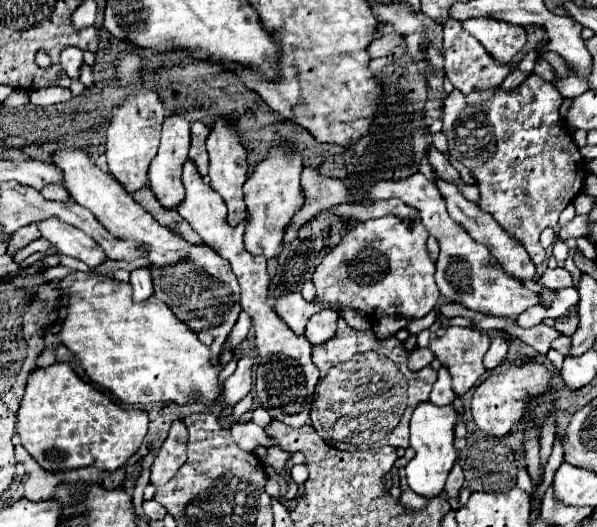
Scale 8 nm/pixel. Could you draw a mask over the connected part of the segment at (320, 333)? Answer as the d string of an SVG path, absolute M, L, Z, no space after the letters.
M324 309L320 313L316 313L310 321L308 321L308 329L306 329L306 339L312 345L324 343L328 341L332 335L336 335L338 325L336 325L338 313L334 309Z

